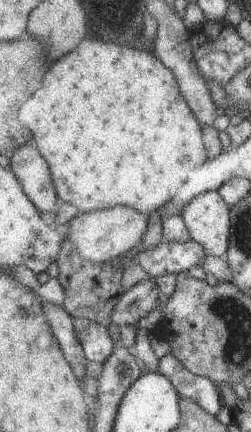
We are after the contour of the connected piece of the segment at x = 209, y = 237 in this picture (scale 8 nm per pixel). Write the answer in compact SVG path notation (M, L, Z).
M218 191L196 196L181 211L189 236L208 254L223 257L229 248L230 206Z

